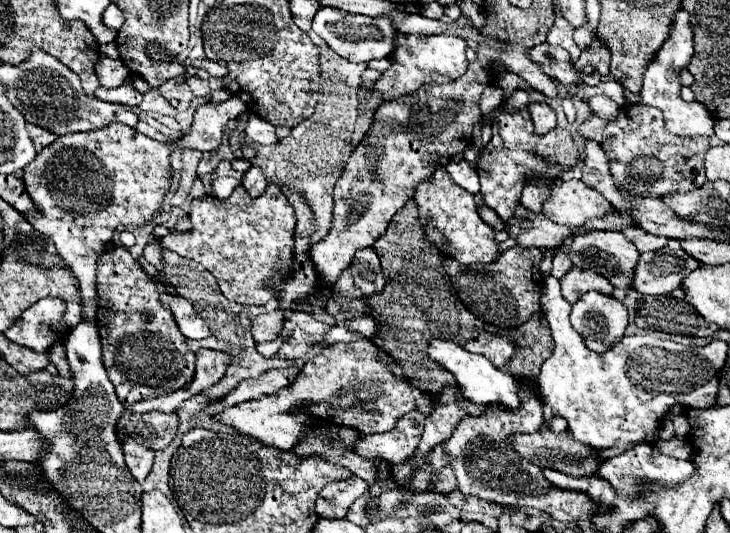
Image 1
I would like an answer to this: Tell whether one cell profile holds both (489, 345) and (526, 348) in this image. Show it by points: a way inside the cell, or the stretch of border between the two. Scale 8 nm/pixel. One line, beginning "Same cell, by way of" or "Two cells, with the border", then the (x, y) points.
Two cells, with the border (503, 369), (503, 366), (506, 366), (511, 361), (511, 358), (513, 358), (513, 356), (515, 355), (515, 345)

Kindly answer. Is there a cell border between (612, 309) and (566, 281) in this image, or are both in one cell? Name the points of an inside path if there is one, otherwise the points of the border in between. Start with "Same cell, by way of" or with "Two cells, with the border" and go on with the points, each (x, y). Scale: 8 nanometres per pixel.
Two cells, with the border (572, 305), (587, 292), (595, 291), (605, 296), (613, 295)

